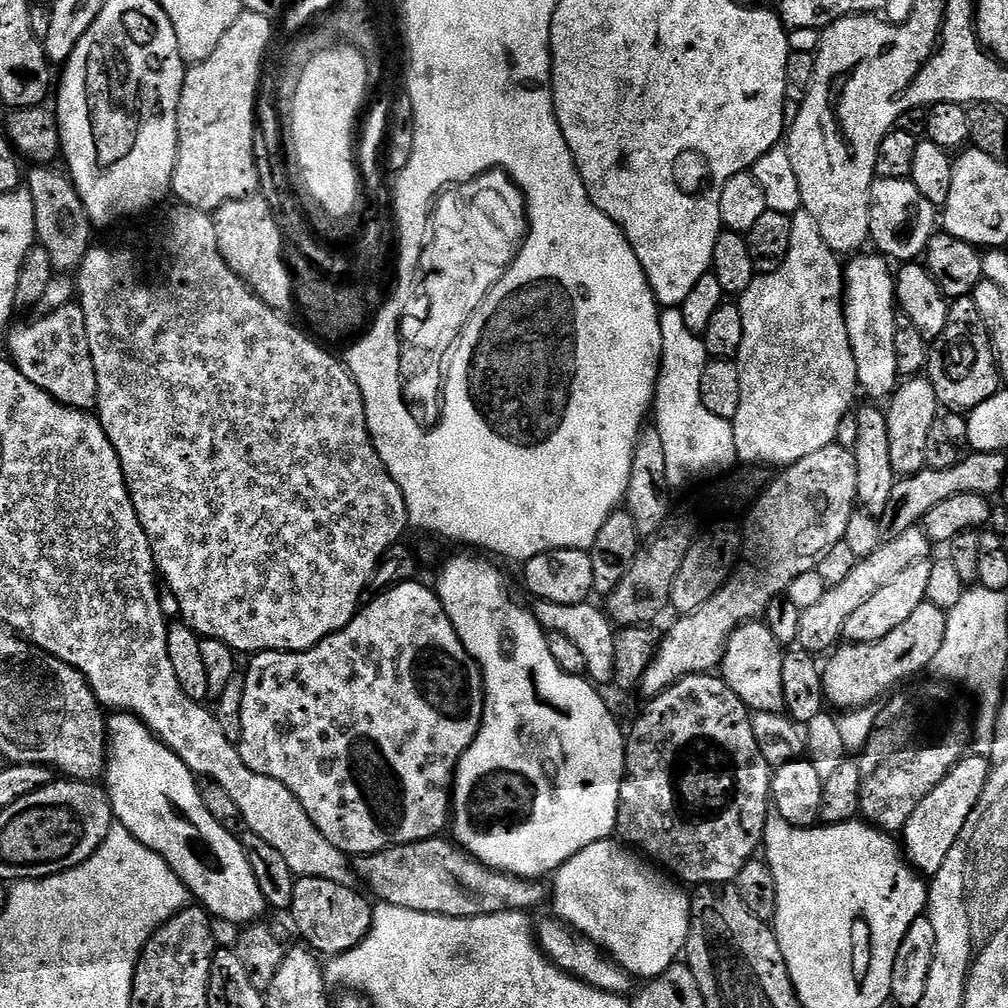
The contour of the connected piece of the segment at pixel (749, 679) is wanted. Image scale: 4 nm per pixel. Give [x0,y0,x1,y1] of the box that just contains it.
[719,622,784,712]

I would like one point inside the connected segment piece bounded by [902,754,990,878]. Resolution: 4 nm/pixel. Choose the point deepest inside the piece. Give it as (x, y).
(928, 838)

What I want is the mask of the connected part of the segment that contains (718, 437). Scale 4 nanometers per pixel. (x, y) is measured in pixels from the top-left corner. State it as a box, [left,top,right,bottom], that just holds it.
[652,308,737,490]

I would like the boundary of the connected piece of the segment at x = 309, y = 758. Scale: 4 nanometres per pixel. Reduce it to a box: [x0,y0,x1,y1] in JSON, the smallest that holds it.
[239,582,484,857]

